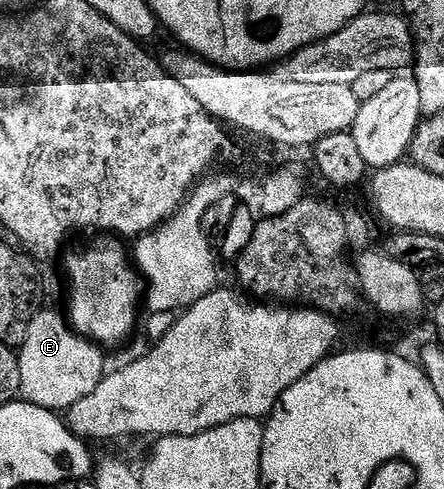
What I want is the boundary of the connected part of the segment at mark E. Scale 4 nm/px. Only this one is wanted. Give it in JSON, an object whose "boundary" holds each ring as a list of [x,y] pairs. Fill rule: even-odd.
{"boundary":[[[40,308],[37,316],[33,316],[33,324],[29,324],[29,332],[18,351],[21,398],[41,408],[65,412],[101,384],[105,373],[104,351],[90,338],[76,332],[64,315],[62,318],[57,311],[47,309]]]}

